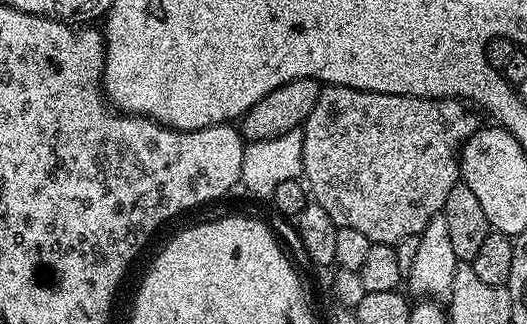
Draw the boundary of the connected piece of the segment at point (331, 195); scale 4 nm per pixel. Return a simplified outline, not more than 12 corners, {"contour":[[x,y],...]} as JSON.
{"contour":[[326,85],[302,177],[397,246],[441,214],[480,127],[452,97]]}

